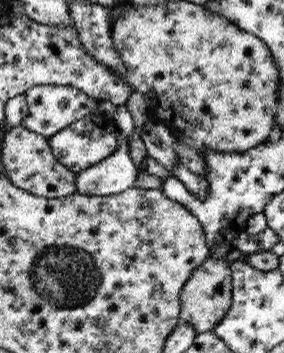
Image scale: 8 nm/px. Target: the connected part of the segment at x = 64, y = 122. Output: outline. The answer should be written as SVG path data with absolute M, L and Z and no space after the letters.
M40 84L26 90L26 102L29 109L26 118L20 126L30 129L32 132L40 133L46 139L54 136L63 128L70 126L73 122L84 118L87 114L97 110L99 101L90 98L77 88L62 86L61 84Z

